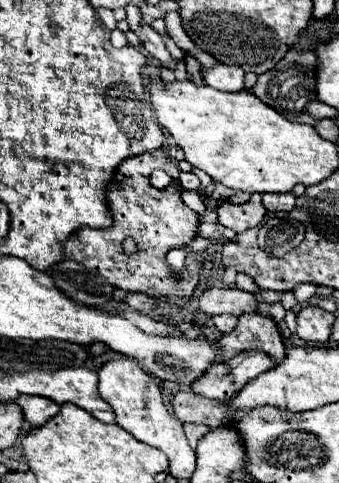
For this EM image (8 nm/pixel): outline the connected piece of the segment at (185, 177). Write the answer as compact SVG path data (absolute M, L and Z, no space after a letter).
M181 171L179 181L181 181L181 185L183 185L185 189L193 189L193 191L199 191L199 189L201 189L199 177L197 177L195 173L191 173L191 171Z

